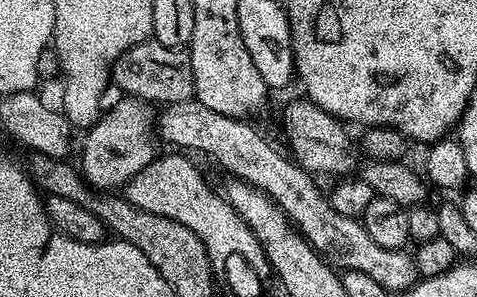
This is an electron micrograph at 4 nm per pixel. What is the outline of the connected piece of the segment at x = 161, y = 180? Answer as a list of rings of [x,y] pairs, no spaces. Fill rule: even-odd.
[[[170,153],[174,155],[159,154],[147,167],[140,169],[140,173],[136,173],[136,177],[131,179],[124,188],[124,198],[134,207],[144,209],[148,213],[156,213],[160,217],[168,217],[172,221],[180,221],[180,225],[184,225],[196,233],[196,237],[200,237],[200,241],[204,241],[204,249],[208,253],[208,261],[210,267],[217,269],[220,267],[220,261],[226,255],[236,255],[242,257],[246,253],[246,259],[254,265],[254,273],[260,273],[267,280],[271,278],[272,268],[269,261],[266,259],[264,249],[260,245],[260,241],[252,233],[252,229],[248,229],[248,225],[239,217],[229,203],[221,194],[213,195],[210,192],[210,187],[206,184],[206,179],[202,176],[202,171],[193,163],[190,158],[182,153]]]

